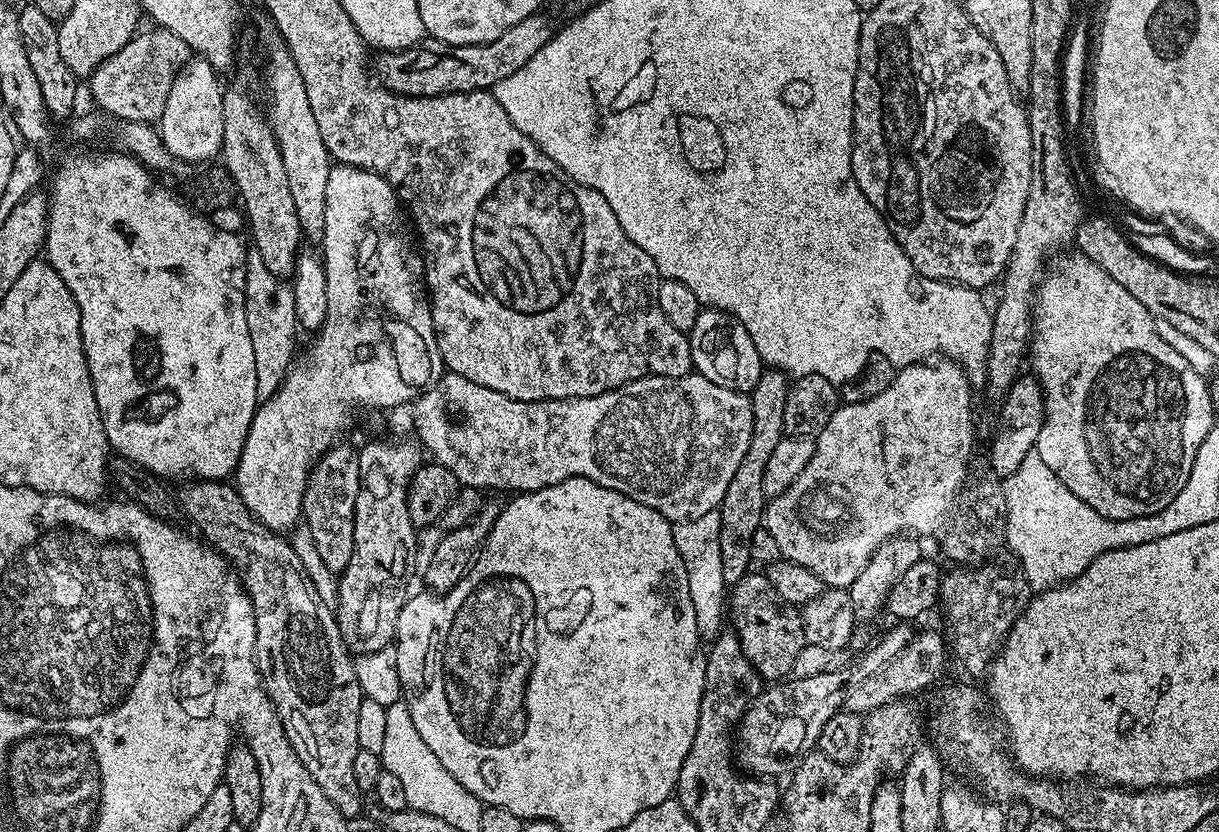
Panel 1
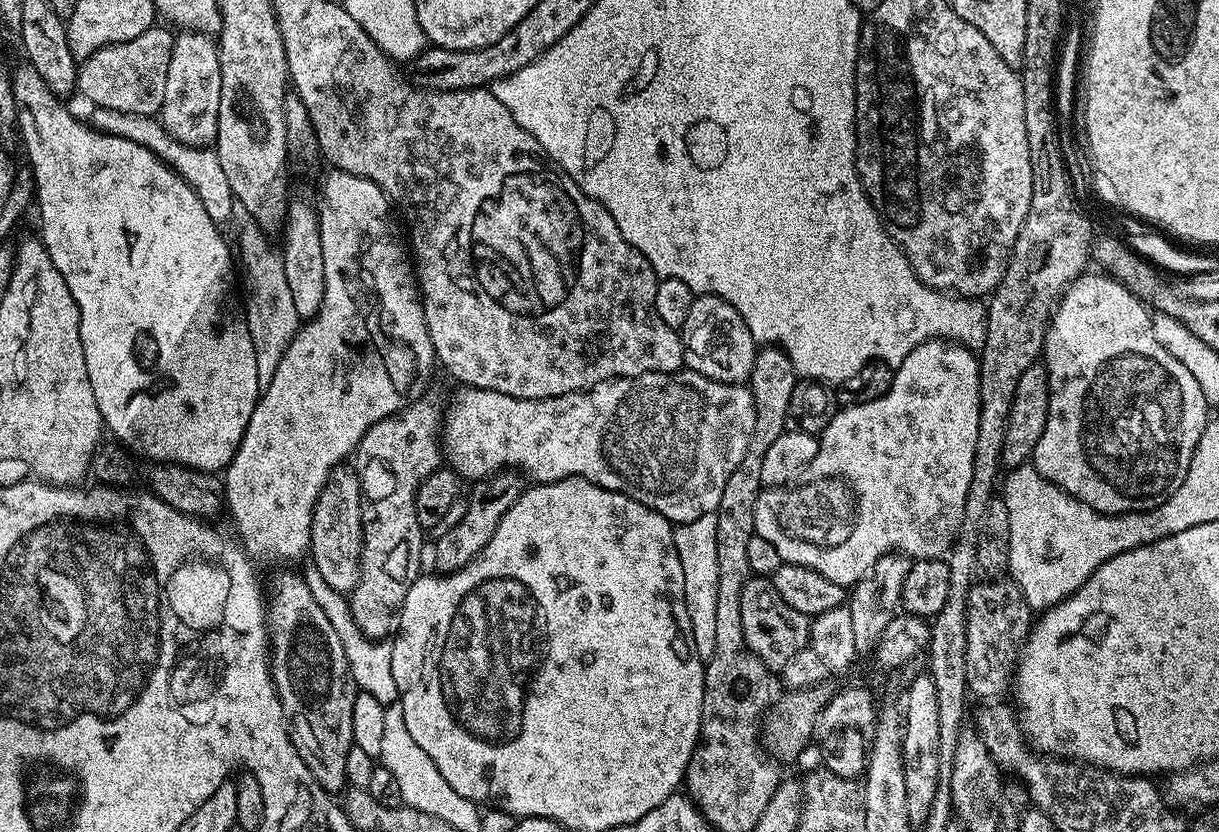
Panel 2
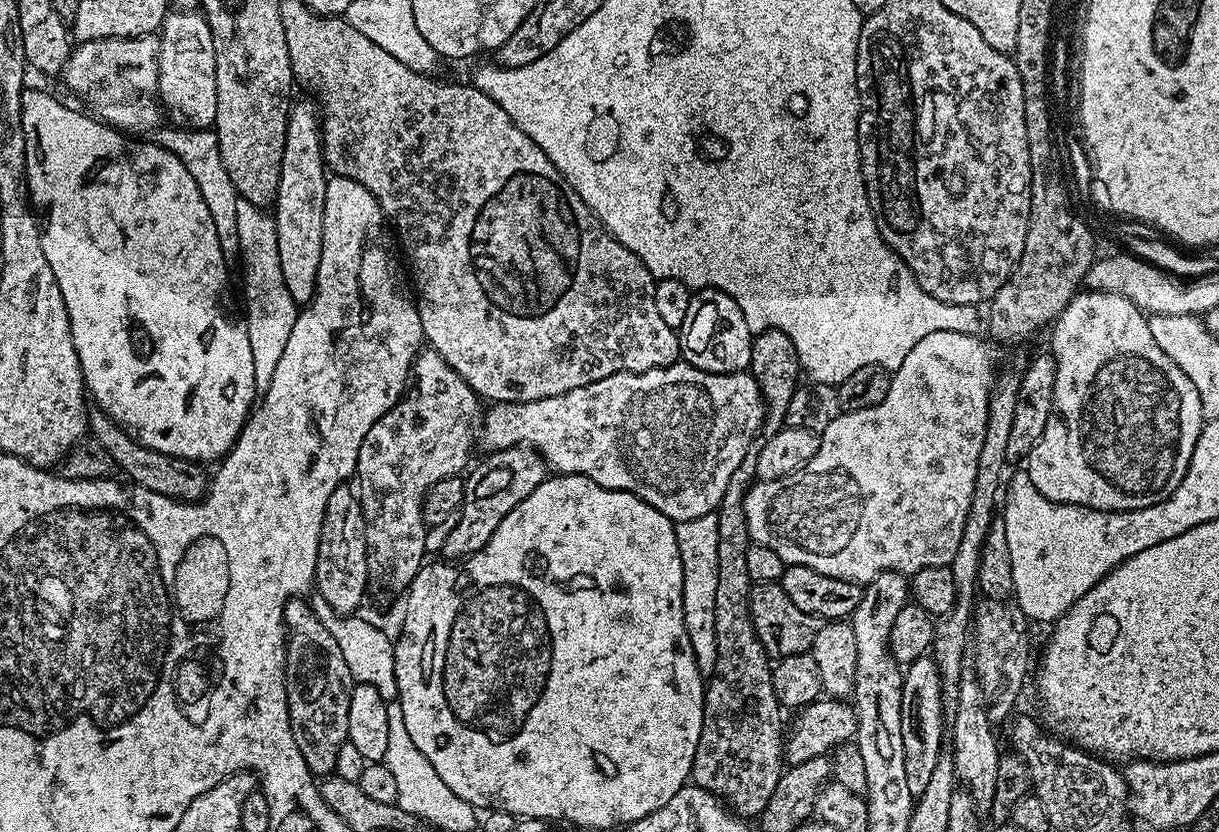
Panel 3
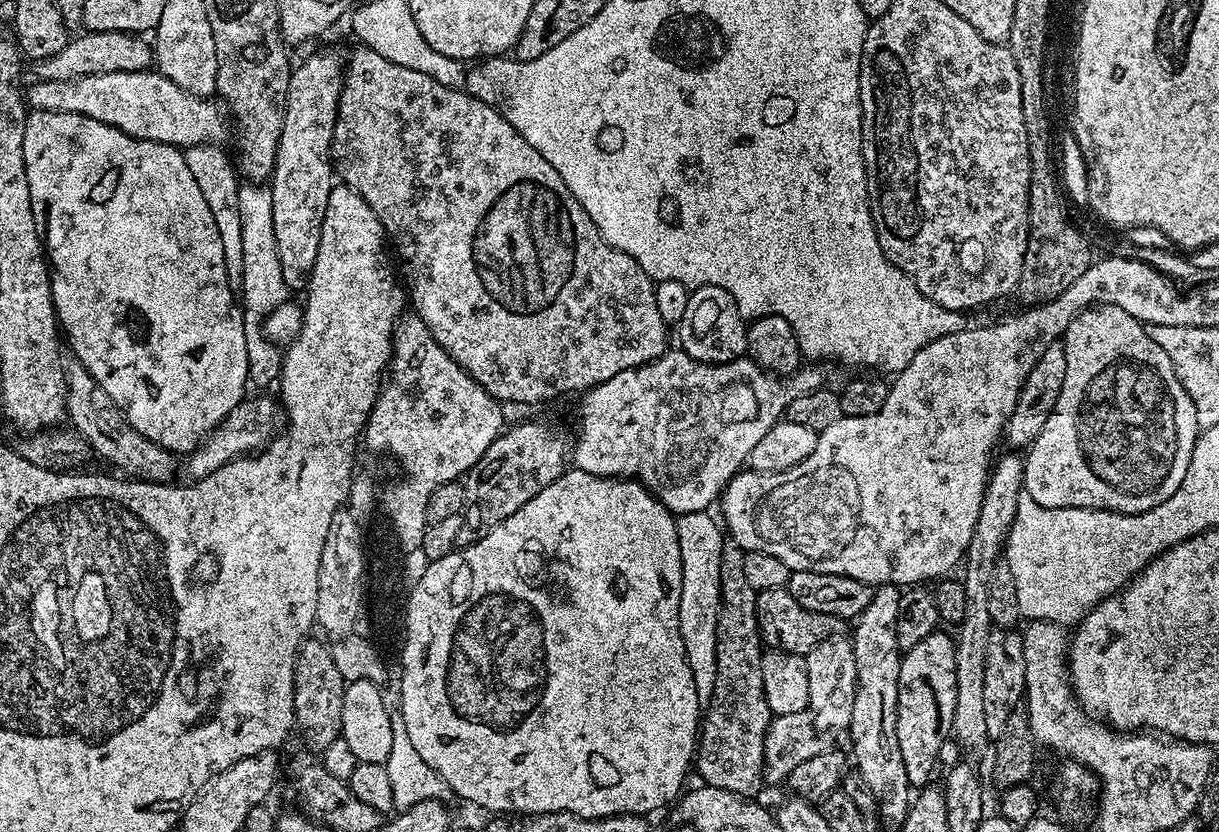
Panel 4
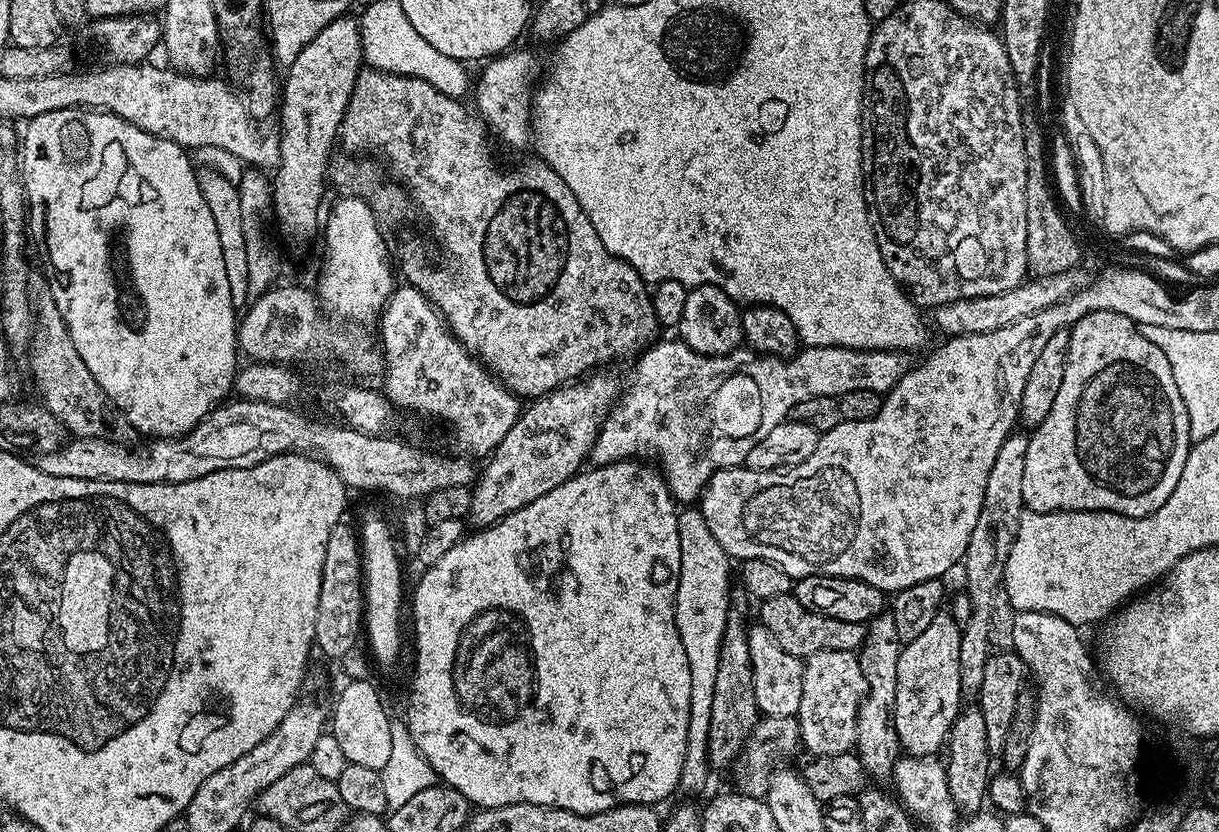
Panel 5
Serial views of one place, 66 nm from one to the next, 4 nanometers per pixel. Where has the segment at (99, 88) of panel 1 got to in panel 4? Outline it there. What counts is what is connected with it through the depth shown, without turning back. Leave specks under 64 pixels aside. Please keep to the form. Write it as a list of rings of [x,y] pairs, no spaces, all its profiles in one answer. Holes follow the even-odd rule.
[[[89,32],[84,36],[73,35],[58,54],[35,65],[36,76],[42,80],[73,80],[79,76],[103,72],[142,72],[154,64],[154,48],[147,39],[130,32]]]

